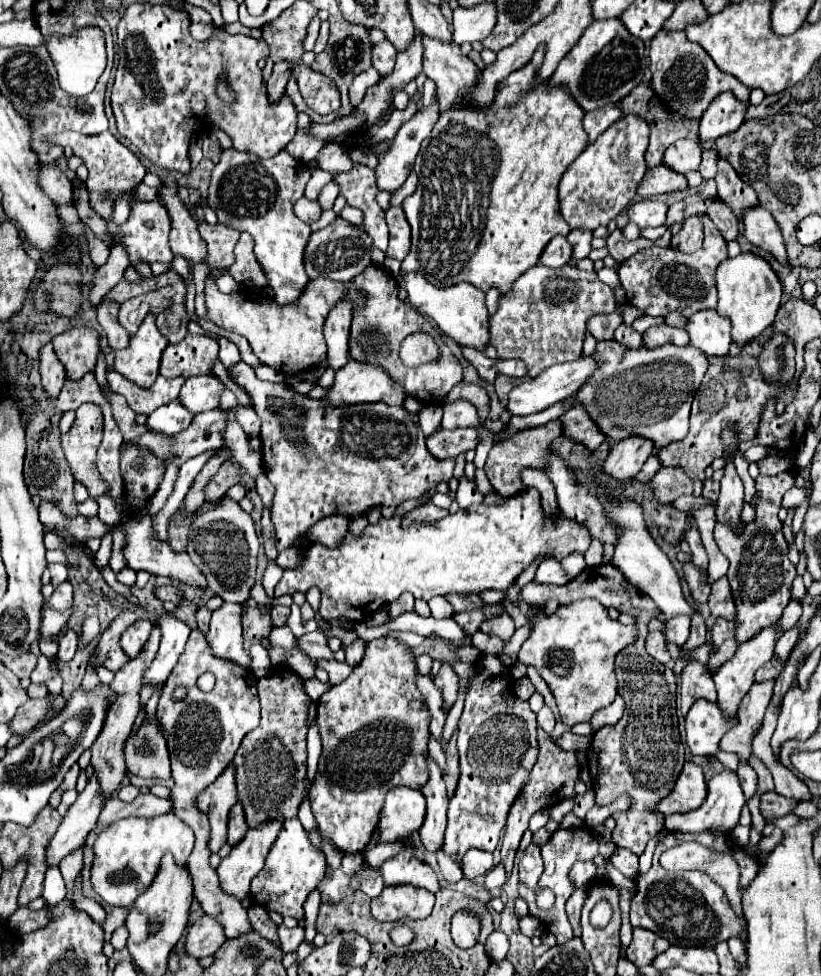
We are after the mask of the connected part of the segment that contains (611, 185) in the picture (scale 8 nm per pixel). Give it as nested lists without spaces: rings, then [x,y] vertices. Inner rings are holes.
[[[622,116],[612,124],[594,144],[590,144],[576,160],[574,164],[564,172],[558,188],[558,200],[560,200],[560,214],[564,216],[566,224],[570,228],[588,228],[596,230],[598,226],[608,226],[612,218],[616,218],[636,196],[636,188],[646,174],[648,166],[644,162],[644,152],[648,146],[648,124],[642,118],[636,116]]]

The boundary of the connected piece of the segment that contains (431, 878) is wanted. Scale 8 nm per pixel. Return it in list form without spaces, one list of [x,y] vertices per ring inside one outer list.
[[[410,836],[402,838],[402,844],[406,846],[406,850],[398,852],[380,866],[384,884],[412,884],[436,894],[440,890],[440,884],[434,870],[414,856],[414,842]]]

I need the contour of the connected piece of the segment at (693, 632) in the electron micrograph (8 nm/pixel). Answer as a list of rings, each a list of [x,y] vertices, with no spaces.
[[[696,608],[696,616],[692,616],[692,624],[690,624],[690,636],[684,644],[686,650],[692,650],[692,648],[698,648],[706,642],[706,624],[704,624],[704,618],[700,614],[700,608]]]

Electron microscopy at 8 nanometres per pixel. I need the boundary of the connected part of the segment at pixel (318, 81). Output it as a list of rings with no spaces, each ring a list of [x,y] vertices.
[[[298,64],[292,74],[298,80],[302,98],[314,112],[330,114],[340,108],[338,88],[324,74],[318,74],[310,66],[304,66],[304,64]]]

